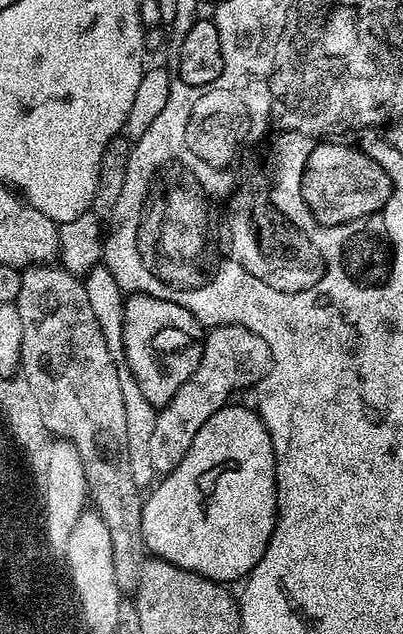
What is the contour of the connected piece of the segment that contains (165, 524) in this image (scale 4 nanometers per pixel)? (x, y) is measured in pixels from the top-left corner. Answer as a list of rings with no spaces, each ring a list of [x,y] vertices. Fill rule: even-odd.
[[[227,405],[222,407],[200,428],[200,433],[192,437],[192,445],[188,445],[188,453],[184,453],[184,461],[176,465],[176,469],[169,471],[167,475],[161,476],[158,484],[151,489],[150,495],[145,496],[142,505],[142,536],[146,539],[147,552],[155,556],[170,560],[171,563],[180,564],[184,568],[200,572],[202,575],[215,579],[217,583],[233,584],[233,579],[245,580],[251,569],[264,557],[264,549],[268,549],[271,539],[274,538],[274,526],[278,520],[278,465],[274,461],[274,446],[270,431],[266,427],[266,422],[253,406],[234,407]]]

